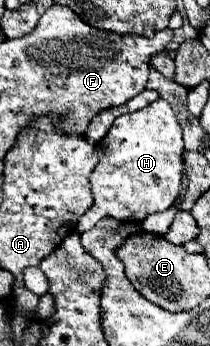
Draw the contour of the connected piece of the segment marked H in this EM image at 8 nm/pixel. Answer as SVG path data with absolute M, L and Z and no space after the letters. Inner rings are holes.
M157 98L143 110L119 116L107 136L95 146L99 164L91 174L93 206L77 222L77 232L93 230L105 216L121 222L143 222L153 212L165 212L181 190L183 140L173 108Z

